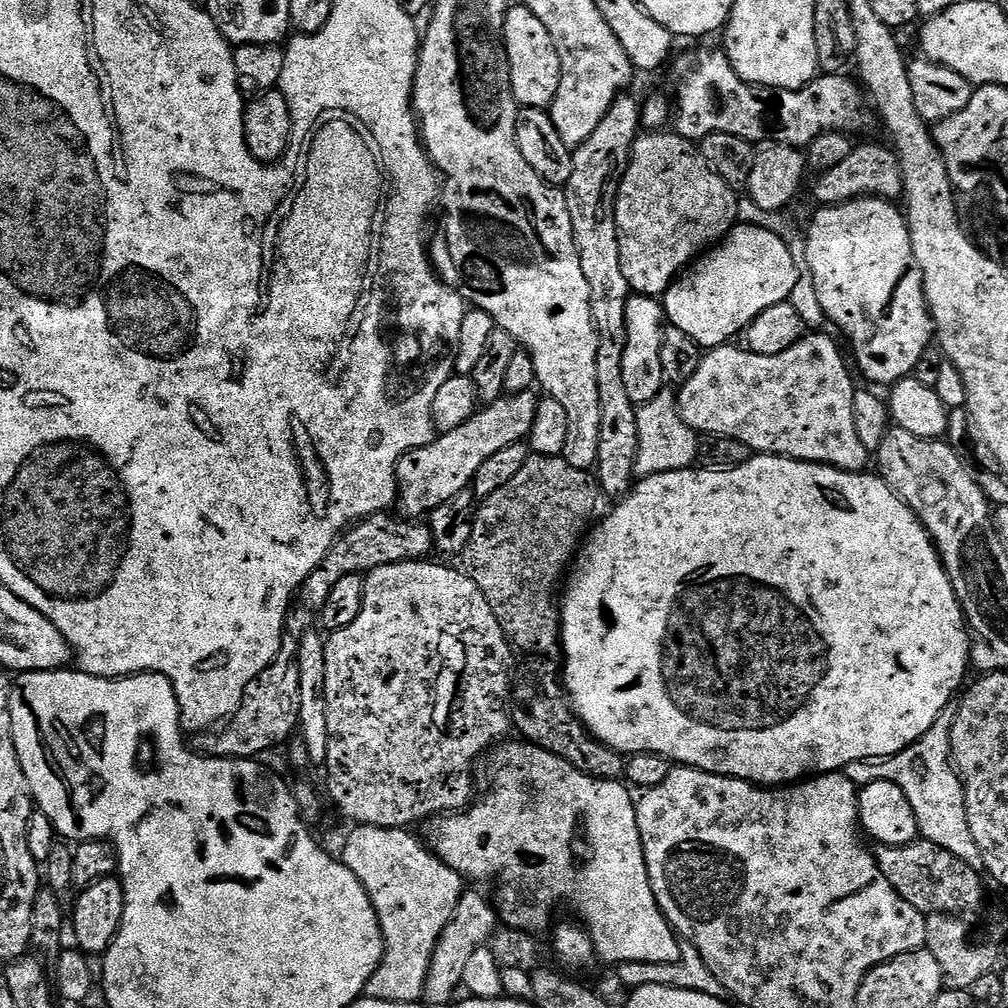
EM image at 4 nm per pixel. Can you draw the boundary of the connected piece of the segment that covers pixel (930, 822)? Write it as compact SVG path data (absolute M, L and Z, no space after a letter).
M946 710L934 722L934 726L930 726L930 730L926 730L926 734L922 734L922 738L918 738L906 750L886 760L859 760L849 764L846 775L857 782L895 780L898 786L902 786L902 794L906 794L910 806L914 806L920 836L934 842L934 846L942 846L942 850L950 850L950 854L980 870L984 863L980 857L978 842L974 842L974 834L970 834L964 781L960 779L960 774L952 763L950 730L953 719L953 713Z

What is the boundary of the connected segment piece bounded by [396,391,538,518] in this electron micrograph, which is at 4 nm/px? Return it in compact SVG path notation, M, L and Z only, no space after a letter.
M535 391L517 396L505 395L493 404L481 407L462 426L449 432L439 433L426 446L406 453L396 464L398 485L398 508L408 518L424 518L442 502L454 498L454 494L465 491L478 474L478 466L486 462L502 446L527 441L530 426L534 424L534 410L538 399Z

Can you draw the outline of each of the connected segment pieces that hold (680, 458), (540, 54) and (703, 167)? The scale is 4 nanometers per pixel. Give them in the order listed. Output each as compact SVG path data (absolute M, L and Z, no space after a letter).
M662 390L650 402L639 405L636 410L638 418L638 458L636 459L636 476L643 478L691 468L700 455L698 433L680 416L680 405L675 391Z
M523 2L513 3L506 13L504 45L510 66L510 86L517 105L520 108L551 109L562 78L558 50L554 38L550 38L550 30L542 26L541 20Z
M648 130L637 136L616 199L618 258L622 258L622 278L626 278L629 289L637 296L663 297L681 272L736 227L737 203L737 189L726 186L710 170L693 141L674 130Z

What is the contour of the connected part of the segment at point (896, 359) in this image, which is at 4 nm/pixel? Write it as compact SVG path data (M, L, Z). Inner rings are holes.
M863 196L860 200L848 200L845 204L830 204L827 206L817 207L815 210L816 213L812 216L812 221L809 222L808 228L806 227L806 235L804 238L804 259L803 263L805 265L808 264L807 271L814 278L814 290L818 290L818 302L822 302L822 310L824 311L825 317L829 321L832 320L837 324L838 327L844 331L844 336L848 339L848 344L852 347L852 356L851 359L854 361L856 359L856 364L860 367L860 372L865 376L866 379L869 380L872 384L885 384L885 386L891 386L897 384L900 380L909 379L915 373L916 367L918 366L918 362L922 358L922 354L926 349L933 347L934 344L934 325L932 323L932 315L930 314L930 310L928 309L928 303L926 302L926 294L924 293L924 279L922 278L922 270L918 266L918 262L914 258L914 246L910 242L910 230L908 229L908 221L906 219L905 213L901 211L899 207L896 209L897 205L893 203L891 200L880 200L877 196Z

